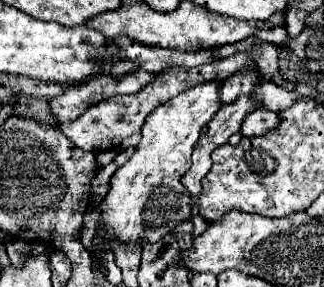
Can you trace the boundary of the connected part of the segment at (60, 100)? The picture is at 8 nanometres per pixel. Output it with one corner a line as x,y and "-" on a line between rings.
138,70
132,74
124,74
122,78
108,78
100,76
96,80
90,80
88,84
68,88
58,98
50,102
52,114
58,118
58,122
70,122
86,112
86,108
120,94
136,94
146,84
150,84
156,78
156,74
150,74
146,70

